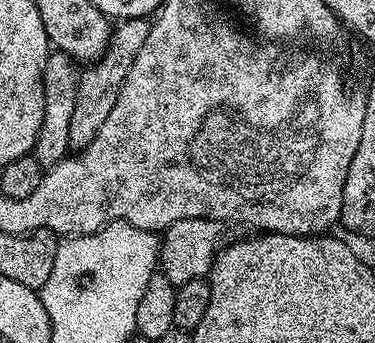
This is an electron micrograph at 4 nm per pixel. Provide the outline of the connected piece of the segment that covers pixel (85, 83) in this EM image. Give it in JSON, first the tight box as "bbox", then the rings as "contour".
{"bbox":[68,18,150,151],"contour":[[[128,18],[119,21],[110,31],[110,43],[106,51],[79,73],[76,108],[72,111],[72,121],[68,131],[71,151],[83,150],[85,146],[92,144],[92,140],[96,140],[96,132],[100,132],[108,112],[112,112],[112,108],[116,105],[120,88],[124,88],[128,68],[132,68],[132,60],[136,60],[140,44],[148,40],[150,24],[150,18]]]}

